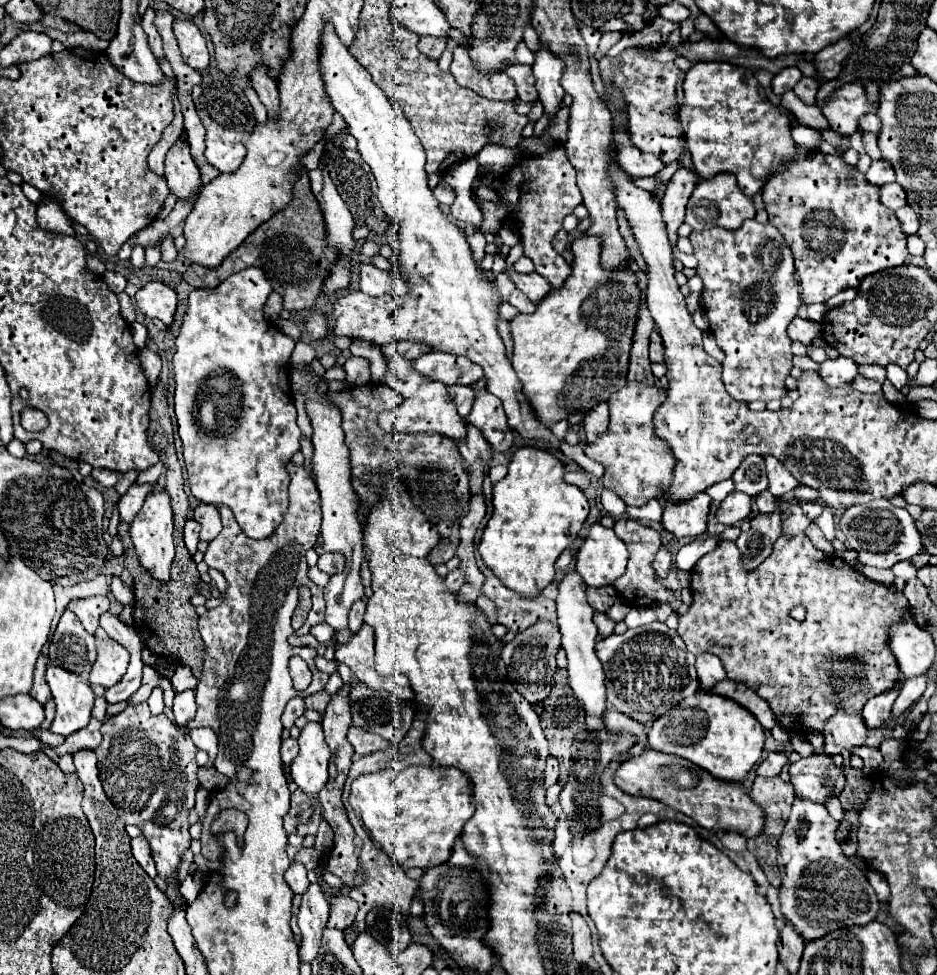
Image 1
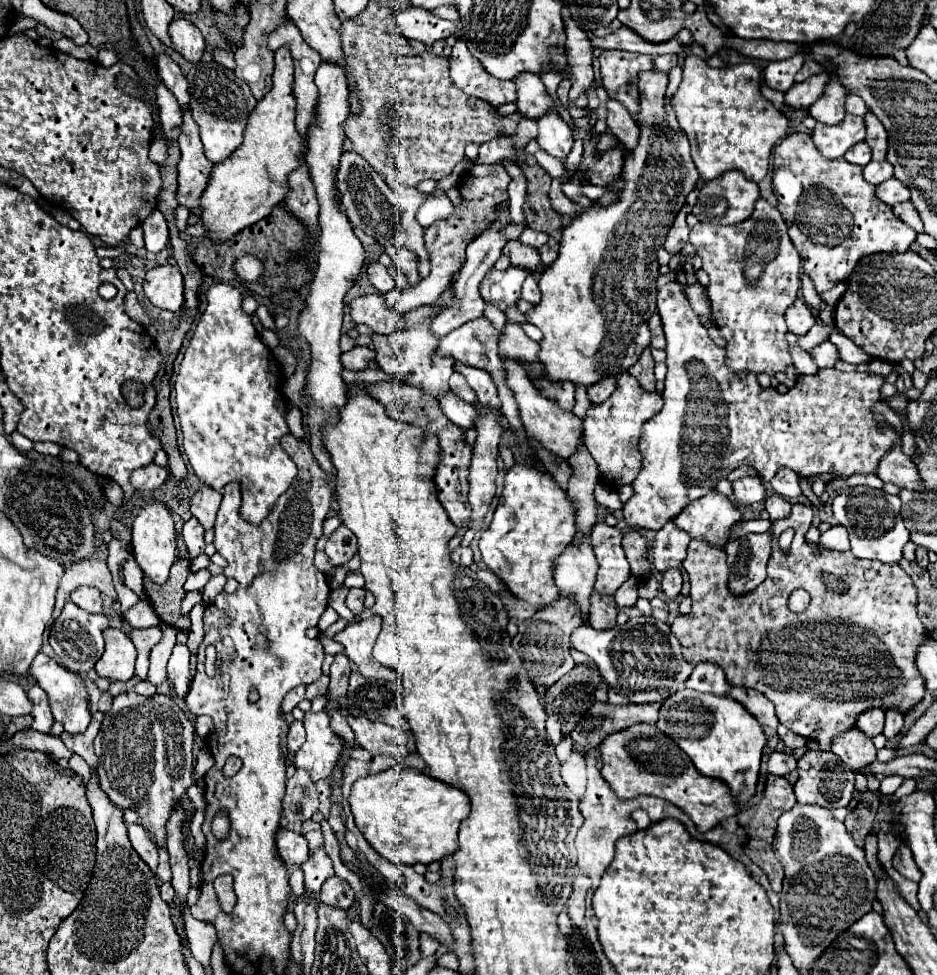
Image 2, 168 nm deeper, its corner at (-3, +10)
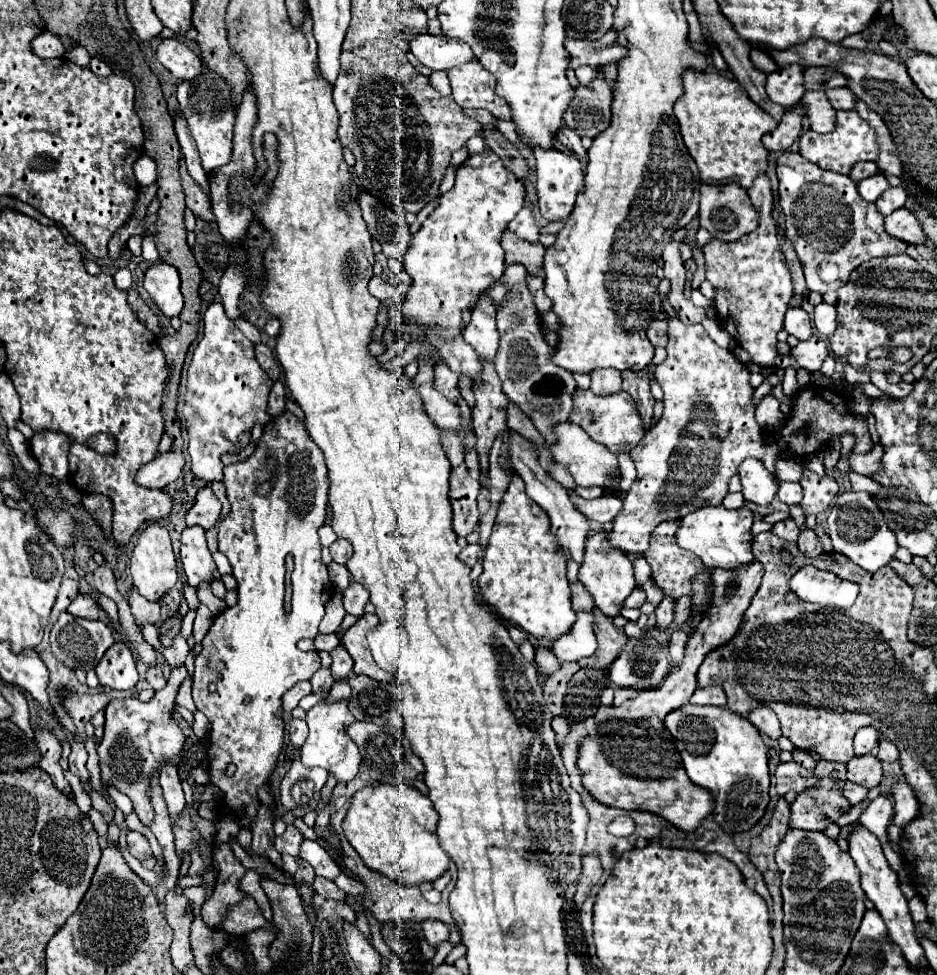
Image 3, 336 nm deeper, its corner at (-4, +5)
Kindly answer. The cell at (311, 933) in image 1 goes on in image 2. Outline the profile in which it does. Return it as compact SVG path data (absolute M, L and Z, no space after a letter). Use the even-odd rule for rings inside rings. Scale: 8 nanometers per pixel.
M319 848L315 854L309 856L309 860L301 866L301 870L305 872L305 888L307 888L307 894L313 896L315 904L319 906L321 900L319 900L319 892L321 892L321 886L327 878L335 876L333 872L333 864L331 860L327 858L327 854L323 852L323 848Z

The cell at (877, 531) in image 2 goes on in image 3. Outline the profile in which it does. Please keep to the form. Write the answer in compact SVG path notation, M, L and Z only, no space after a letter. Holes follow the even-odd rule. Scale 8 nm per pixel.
M848 491L844 495L838 495L828 511L826 523L828 523L828 535L832 541L832 549L840 555L846 555L850 561L860 565L864 571L874 573L894 559L894 553L898 549L896 537L892 535L892 531L888 531L888 525L884 523L880 509L876 507L874 499L868 493Z

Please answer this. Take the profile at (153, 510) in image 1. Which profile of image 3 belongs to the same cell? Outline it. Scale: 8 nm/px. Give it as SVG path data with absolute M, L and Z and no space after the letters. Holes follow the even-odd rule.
M150 523L144 529L144 533L140 533L132 559L130 559L130 573L132 573L132 585L148 601L160 601L176 585L176 581L178 581L176 557L174 557L172 545L170 545L168 529L164 529L164 525Z

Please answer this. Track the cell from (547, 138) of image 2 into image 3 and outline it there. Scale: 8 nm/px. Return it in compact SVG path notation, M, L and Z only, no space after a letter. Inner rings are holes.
M536 149L534 157L536 157L536 169L538 169L536 191L538 191L540 213L546 221L562 221L572 213L576 195L584 191L584 169L580 161L574 161L568 153L560 153L558 149L552 149L552 151Z

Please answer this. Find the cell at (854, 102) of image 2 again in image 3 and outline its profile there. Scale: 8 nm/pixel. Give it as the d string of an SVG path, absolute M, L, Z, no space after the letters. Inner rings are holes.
M848 87L828 89L826 97L828 97L828 101L832 103L834 109L846 109L846 111L854 109L854 95L852 95L852 91L848 91Z

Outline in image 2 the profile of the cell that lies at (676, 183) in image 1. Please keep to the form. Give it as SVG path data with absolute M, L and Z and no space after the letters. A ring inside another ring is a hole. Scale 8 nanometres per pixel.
M683 204L683 208L679 210L679 214L675 216L675 222L667 234L667 240L665 240L665 248L675 254L675 252L681 252L683 246L687 244L687 238L689 238L689 226L685 222L685 216L687 216L687 208L689 204Z

